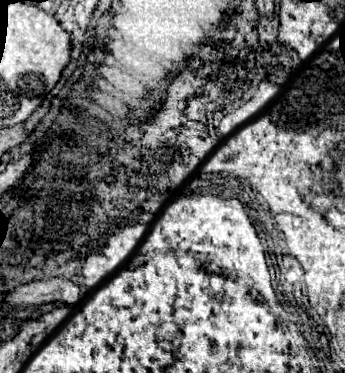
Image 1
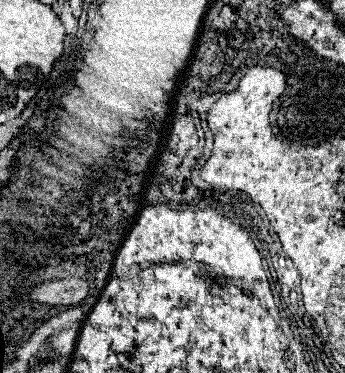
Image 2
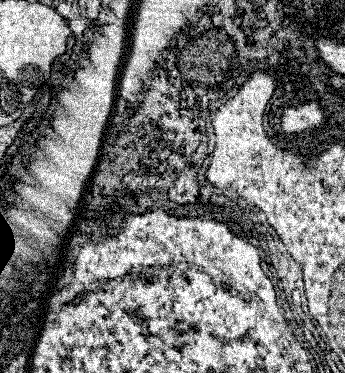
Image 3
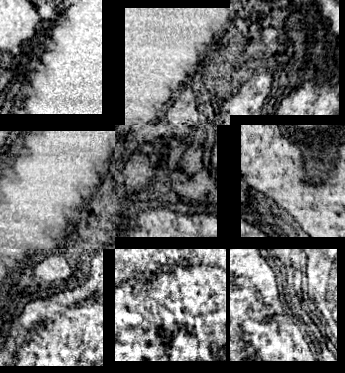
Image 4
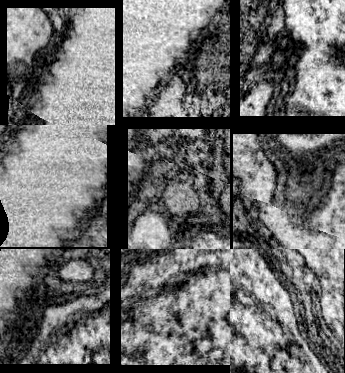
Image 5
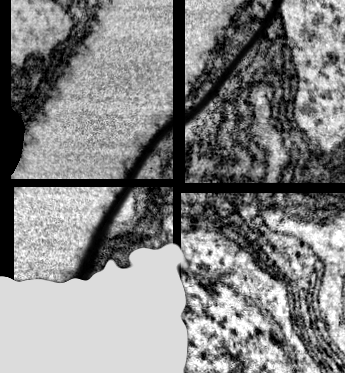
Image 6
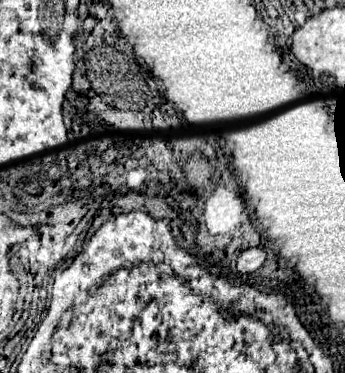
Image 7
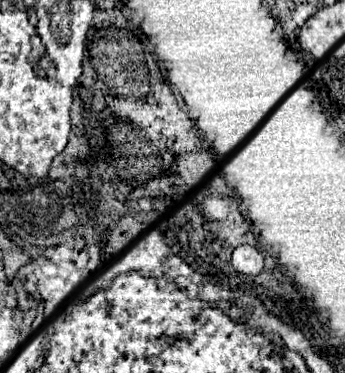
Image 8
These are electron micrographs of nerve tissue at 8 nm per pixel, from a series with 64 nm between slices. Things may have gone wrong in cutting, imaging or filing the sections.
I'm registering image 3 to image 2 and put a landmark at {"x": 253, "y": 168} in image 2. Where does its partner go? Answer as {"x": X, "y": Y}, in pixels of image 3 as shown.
{"x": 251, "y": 167}

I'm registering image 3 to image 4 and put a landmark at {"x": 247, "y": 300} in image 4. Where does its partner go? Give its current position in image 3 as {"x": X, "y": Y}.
{"x": 250, "y": 314}

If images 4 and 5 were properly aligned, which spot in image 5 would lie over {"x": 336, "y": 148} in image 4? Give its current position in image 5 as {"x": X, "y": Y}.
{"x": 324, "y": 165}

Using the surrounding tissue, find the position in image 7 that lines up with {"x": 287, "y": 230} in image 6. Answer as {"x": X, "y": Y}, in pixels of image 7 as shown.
{"x": 56, "y": 219}

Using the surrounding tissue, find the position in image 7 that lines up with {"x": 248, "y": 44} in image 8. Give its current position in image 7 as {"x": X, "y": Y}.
{"x": 242, "y": 58}

